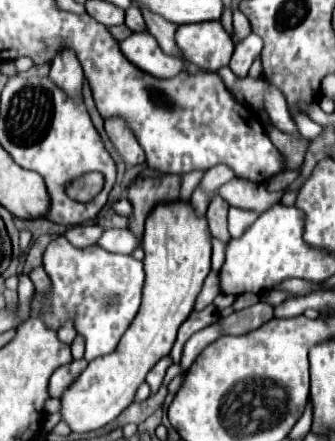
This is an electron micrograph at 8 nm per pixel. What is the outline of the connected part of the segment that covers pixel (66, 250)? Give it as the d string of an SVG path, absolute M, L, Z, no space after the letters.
M60 235L44 251L44 269L52 279L52 291L42 301L42 305L40 305L40 301L36 297L32 299L32 305L30 305L32 313L42 309L42 317L52 329L58 329L62 323L66 323L66 319L74 319L76 331L80 335L84 335L84 339L86 339L86 353L84 353L86 361L92 361L92 359L102 357L106 353L112 353L116 349L120 337L130 327L130 323L134 321L134 317L136 317L136 313L140 309L142 283L144 283L142 261L136 261L132 255L108 253L98 245L76 249Z

